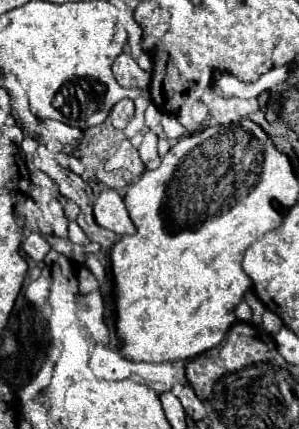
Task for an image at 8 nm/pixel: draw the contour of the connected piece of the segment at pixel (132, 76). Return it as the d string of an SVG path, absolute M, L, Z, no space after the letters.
M121 53L115 63L113 63L113 75L117 79L119 85L123 87L141 87L145 89L147 83L149 83L149 73L145 73L143 69L137 67L137 63L127 55L127 53Z

